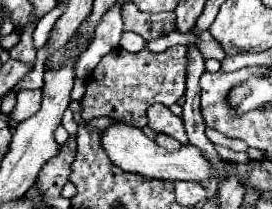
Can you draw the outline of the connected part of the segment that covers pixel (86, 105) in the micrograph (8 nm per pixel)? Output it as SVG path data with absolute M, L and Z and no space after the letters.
M173 46L159 54L149 50L141 50L139 54L131 54L127 50L113 50L103 56L99 66L87 78L87 90L79 102L81 118L121 118L123 122L143 128L147 124L147 106L155 102L171 106L185 94L185 66L185 46Z

